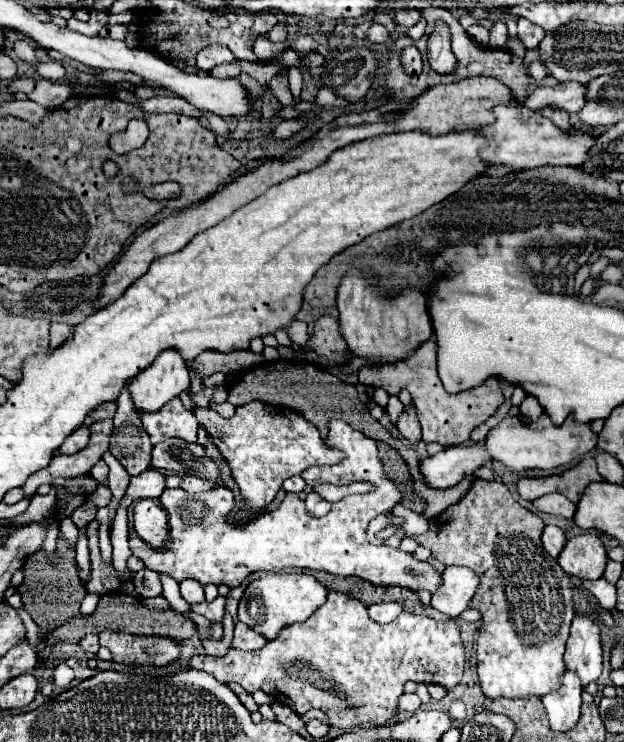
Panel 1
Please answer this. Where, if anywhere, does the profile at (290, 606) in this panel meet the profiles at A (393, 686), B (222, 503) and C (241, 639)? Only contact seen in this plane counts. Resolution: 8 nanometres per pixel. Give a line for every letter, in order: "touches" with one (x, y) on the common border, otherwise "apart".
A: touches (302, 621)
B: touches (276, 572)
C: touches (254, 629)

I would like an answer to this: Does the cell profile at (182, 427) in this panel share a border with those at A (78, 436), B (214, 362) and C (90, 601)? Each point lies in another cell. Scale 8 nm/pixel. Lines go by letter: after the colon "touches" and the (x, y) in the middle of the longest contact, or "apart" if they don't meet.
A: apart
B: apart
C: apart

